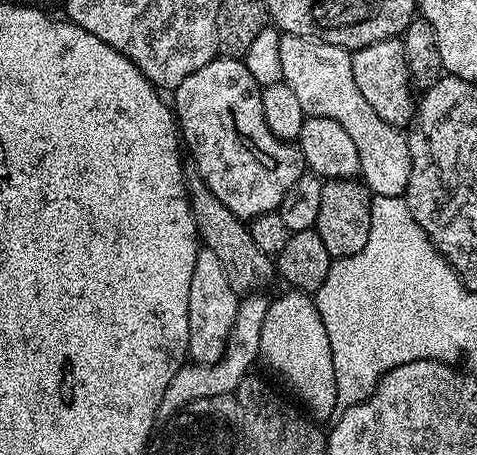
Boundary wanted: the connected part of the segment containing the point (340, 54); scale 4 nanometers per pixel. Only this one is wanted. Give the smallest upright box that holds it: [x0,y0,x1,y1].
[279,33,411,197]

